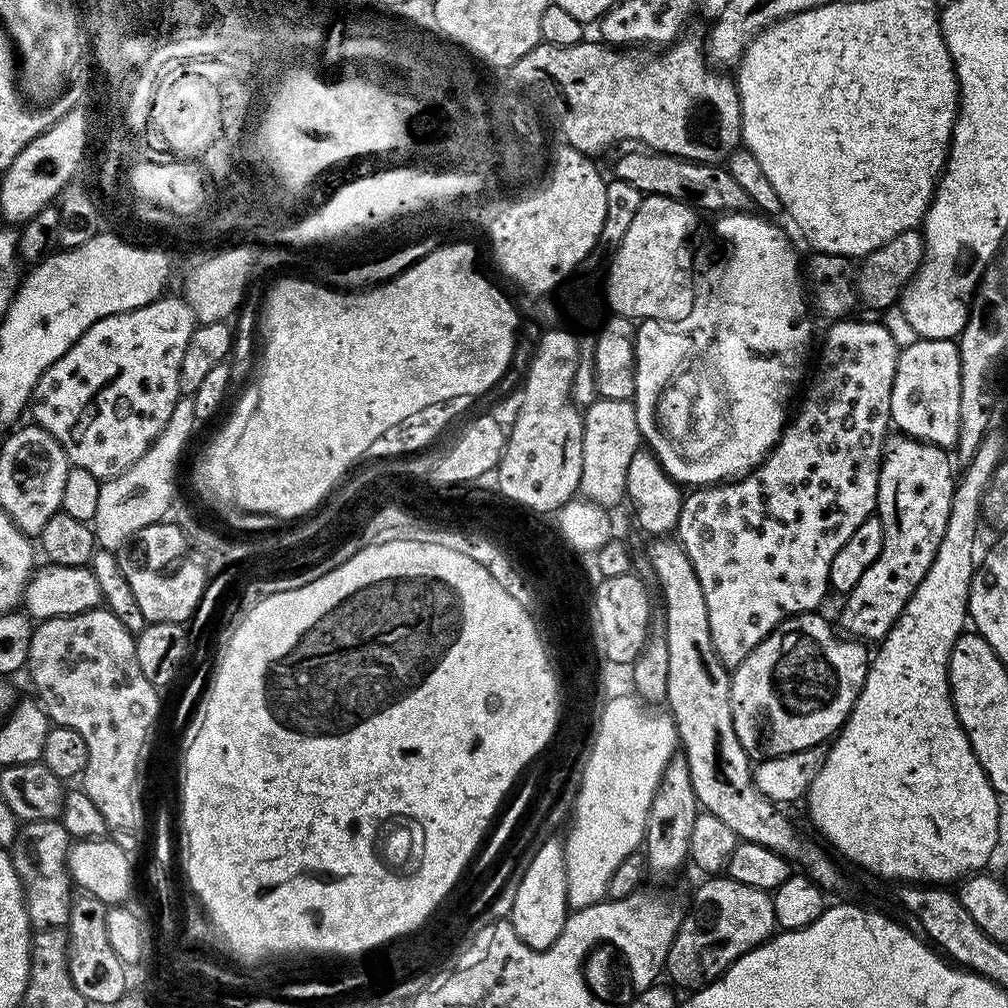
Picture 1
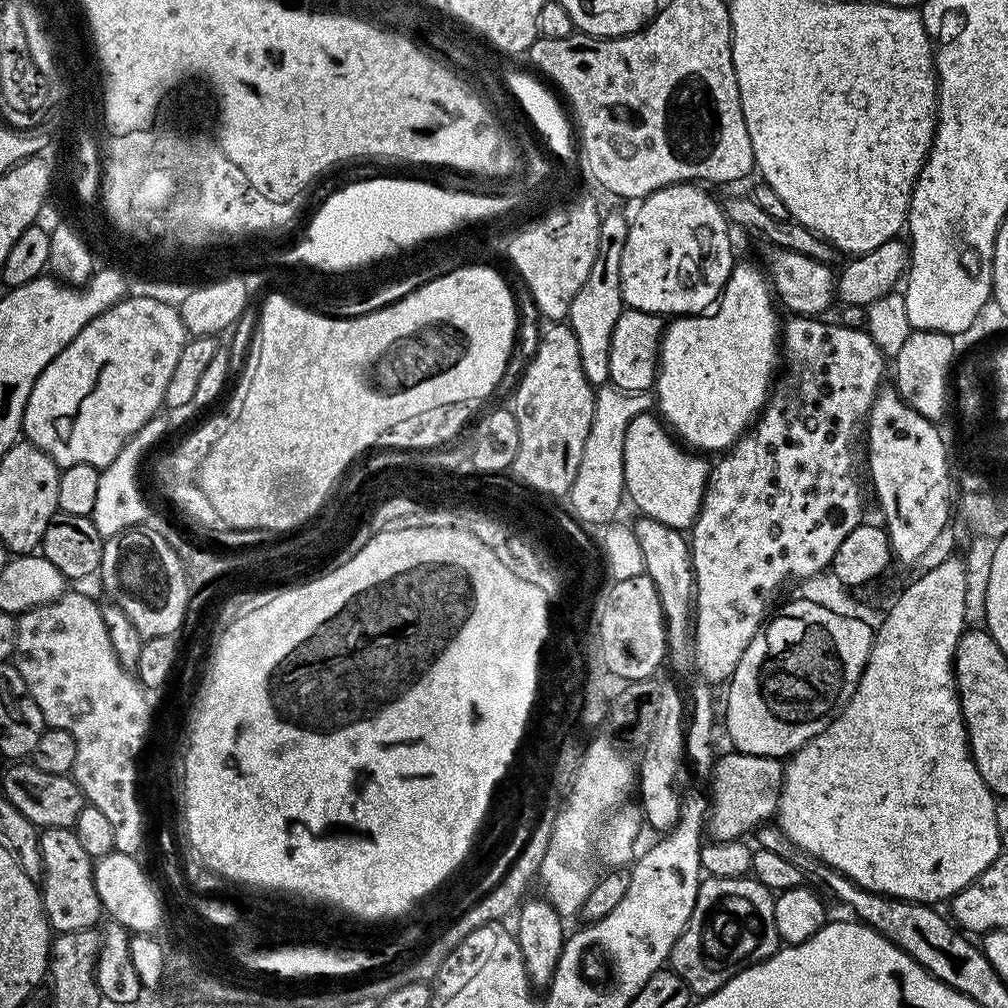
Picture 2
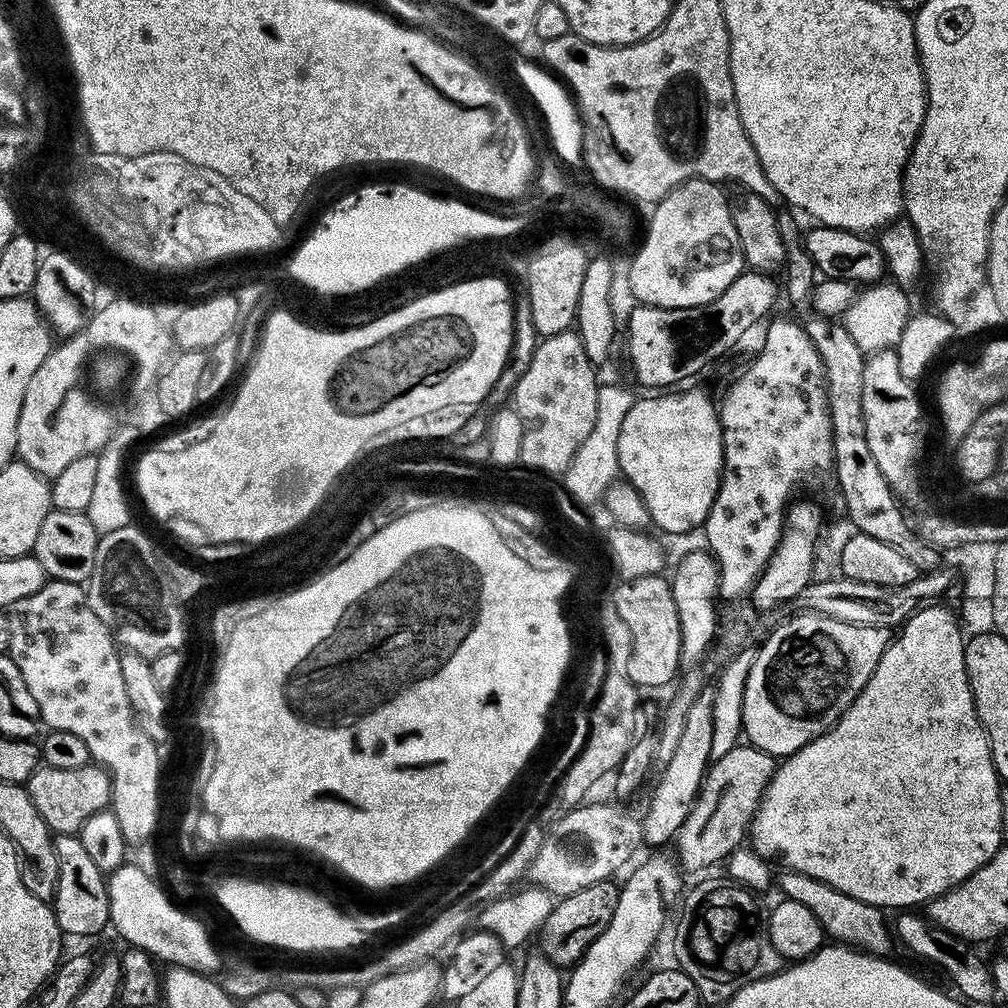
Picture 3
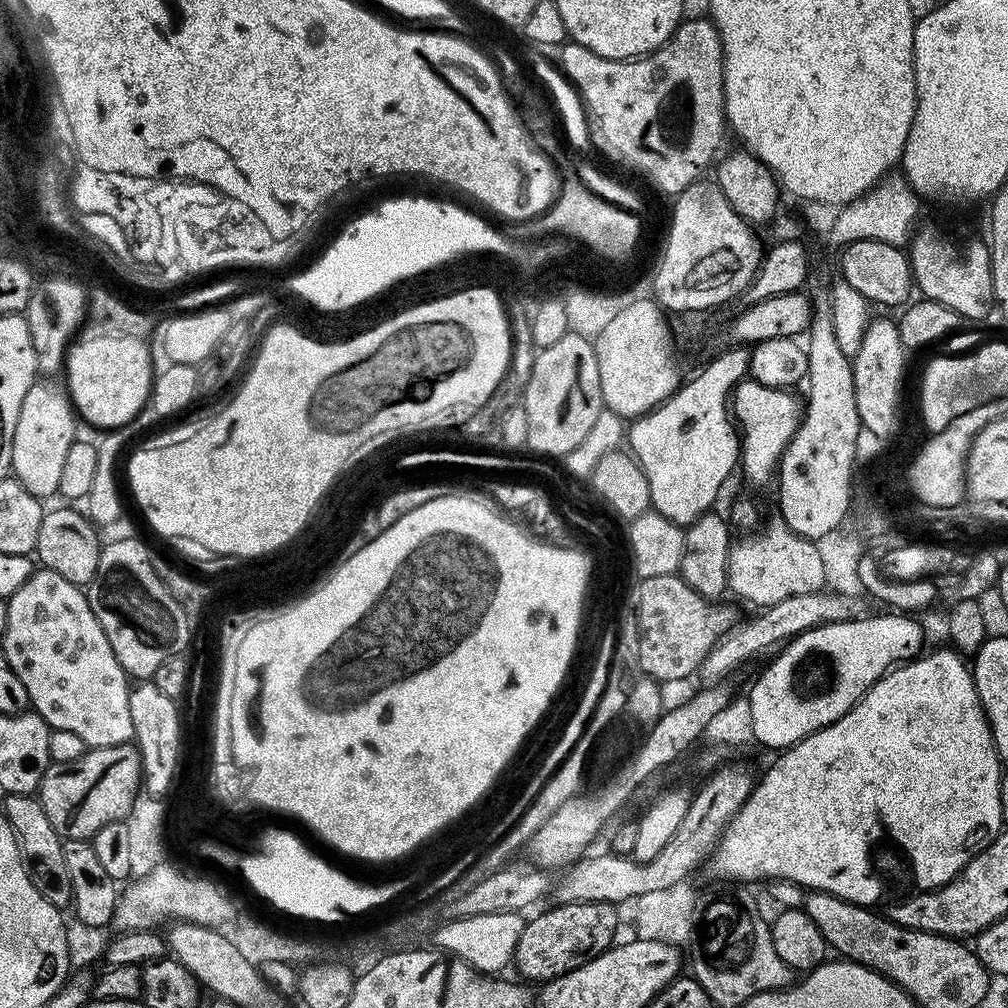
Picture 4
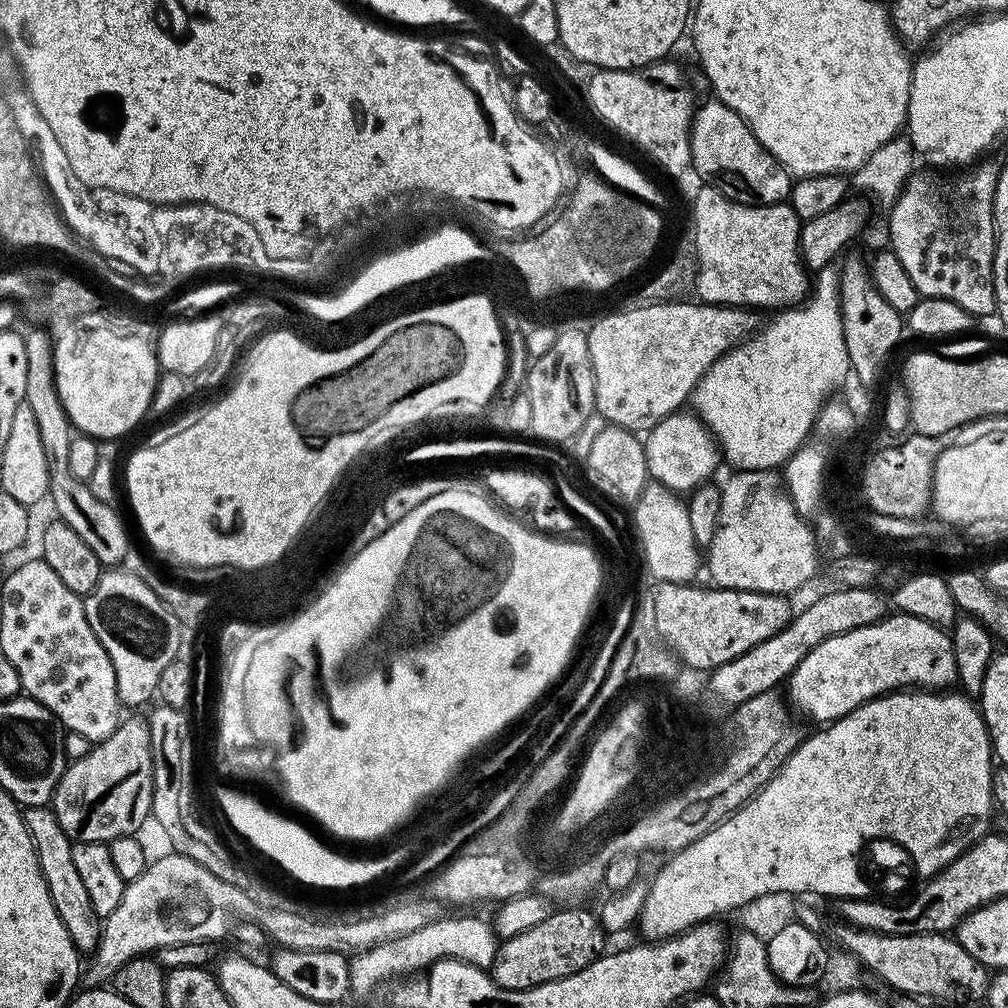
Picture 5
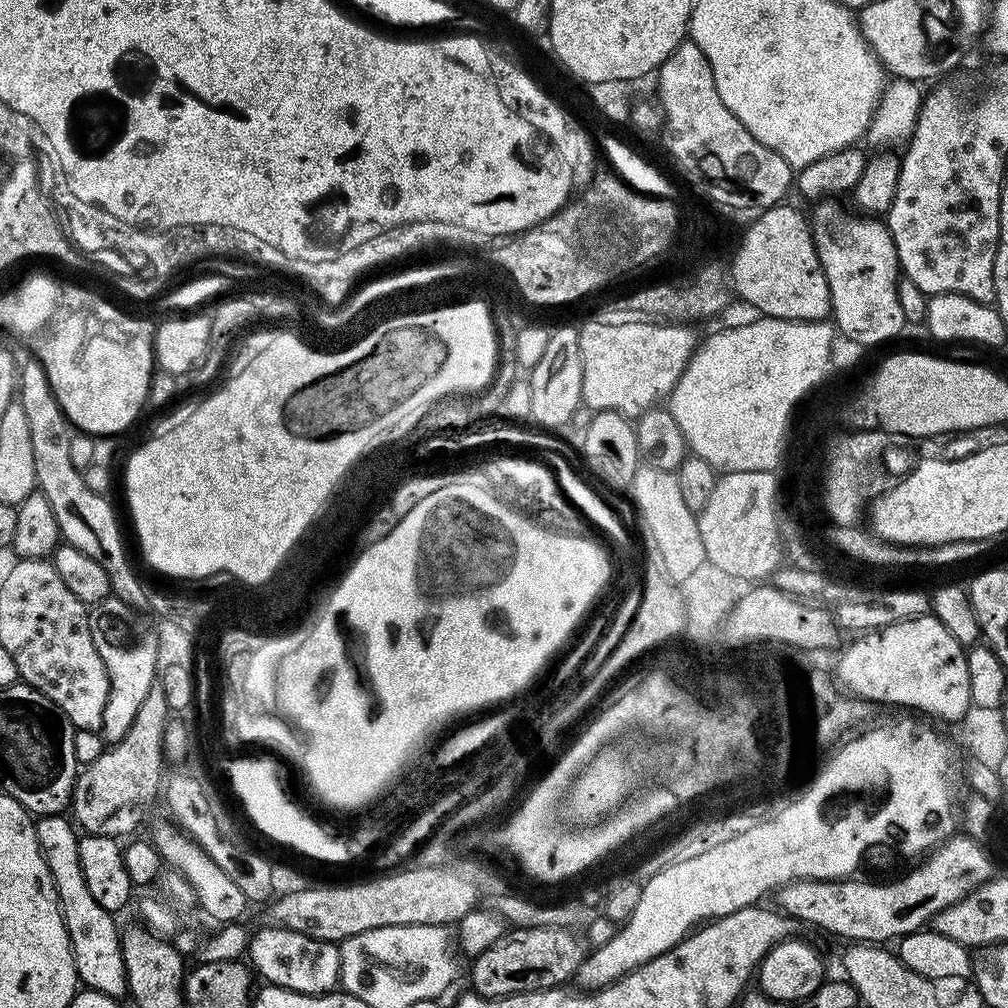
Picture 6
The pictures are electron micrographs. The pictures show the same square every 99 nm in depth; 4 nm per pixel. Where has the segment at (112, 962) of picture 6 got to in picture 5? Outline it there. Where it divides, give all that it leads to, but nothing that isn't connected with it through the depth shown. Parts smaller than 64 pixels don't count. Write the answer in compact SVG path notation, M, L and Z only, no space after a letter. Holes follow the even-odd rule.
M51 807L24 808L23 814L26 830L36 847L36 857L38 866L42 870L42 878L46 878L48 883L50 902L54 902L54 910L58 910L58 918L62 918L66 930L72 935L76 949L95 949L96 943L100 941L102 917L94 914L94 906L90 906L90 894L86 891L86 885L82 883L82 878L74 866L74 850L72 849L74 841L68 837L66 830L62 830Z

